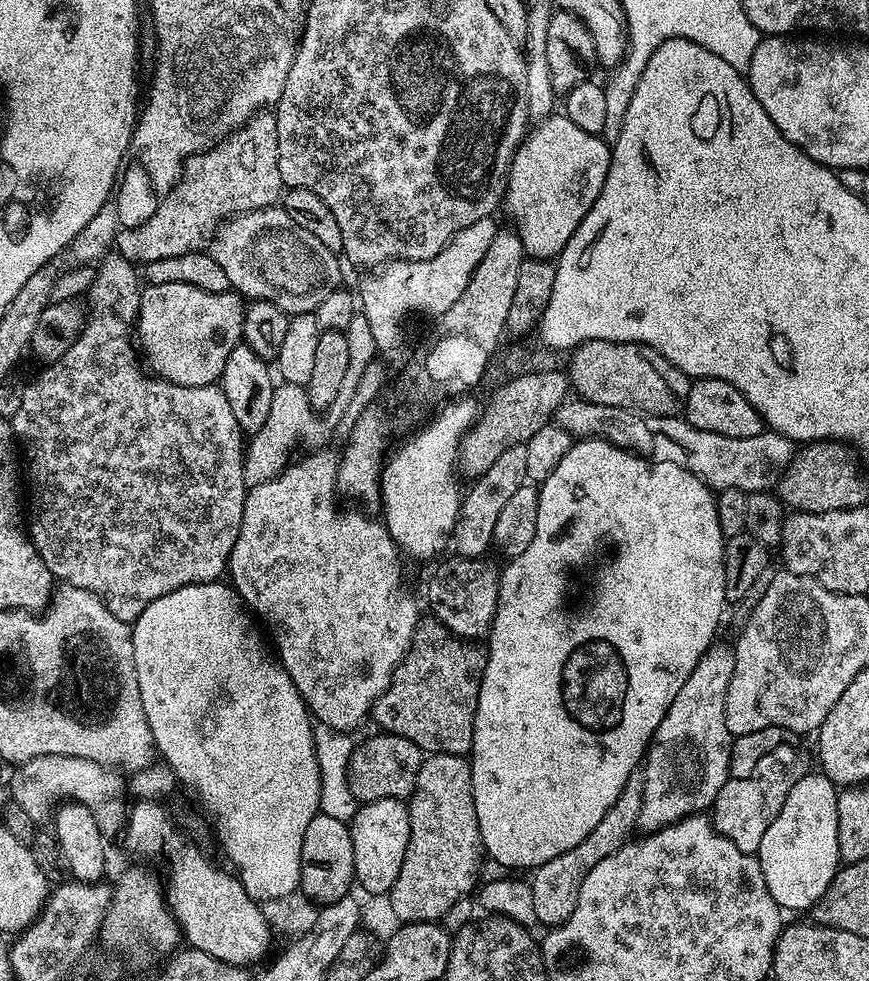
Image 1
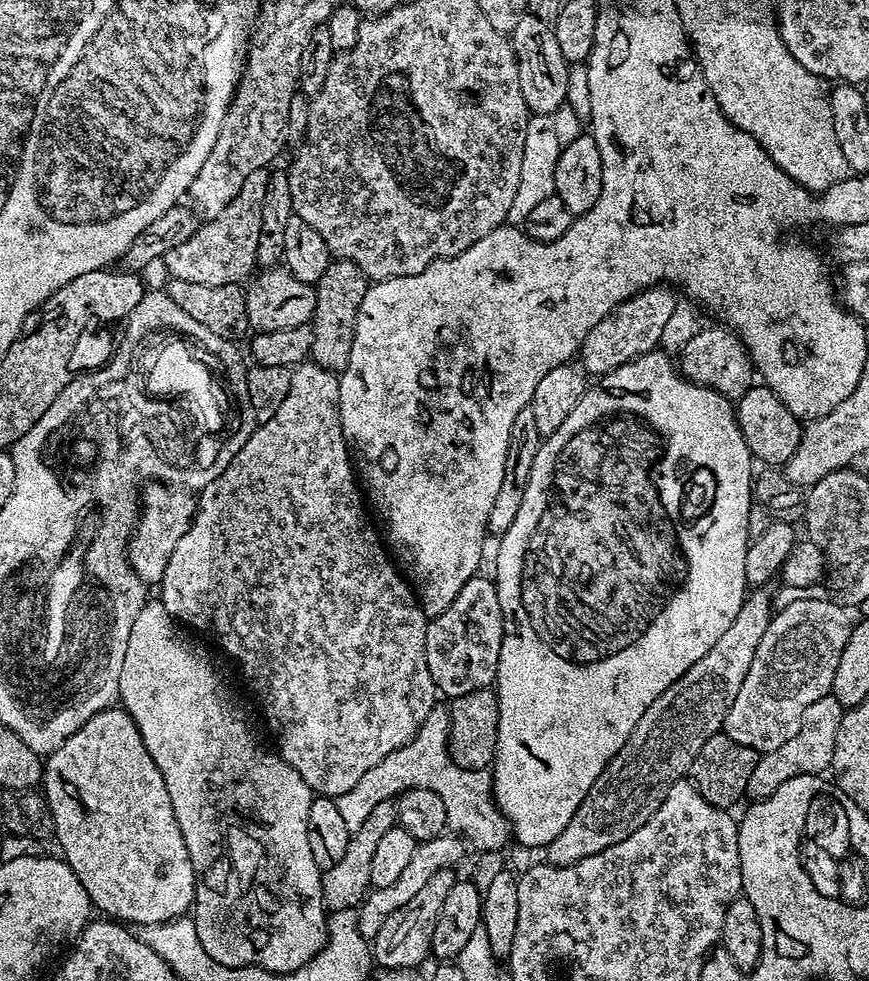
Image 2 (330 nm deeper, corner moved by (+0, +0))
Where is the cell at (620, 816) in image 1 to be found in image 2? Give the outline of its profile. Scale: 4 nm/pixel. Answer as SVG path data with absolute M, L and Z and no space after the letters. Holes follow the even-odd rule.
M757 587L745 595L738 614L734 614L734 622L730 622L722 638L718 638L718 642L714 642L714 646L710 646L710 650L706 650L706 654L702 654L702 658L698 658L698 662L694 662L686 674L679 676L663 694L654 698L646 714L638 718L638 726L634 726L622 750L618 750L602 774L598 774L586 798L582 798L578 810L574 810L574 818L570 818L566 830L562 830L562 834L558 834L558 838L548 844L547 863L553 868L577 864L582 858L590 858L590 854L598 854L614 846L614 842L622 842L622 838L630 838L634 830L638 830L650 819L654 810L658 810L664 801L669 786L689 775L698 750L702 750L709 738L723 729L724 716L742 686L742 678L746 678L746 670L750 670L750 662L754 662L754 650L758 650L758 642L762 642L762 634L766 634L766 626L770 626L773 615L773 593L767 587Z

